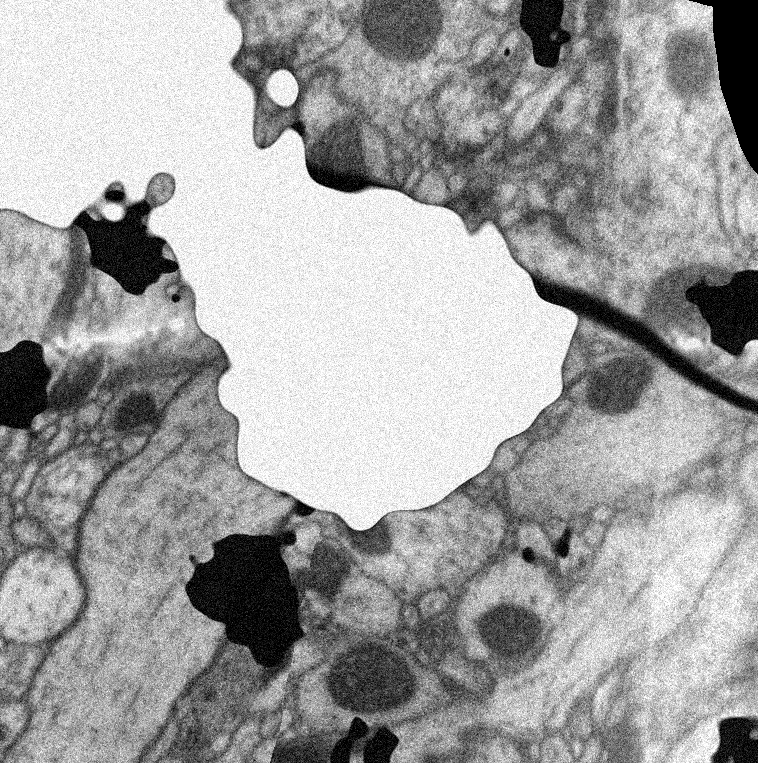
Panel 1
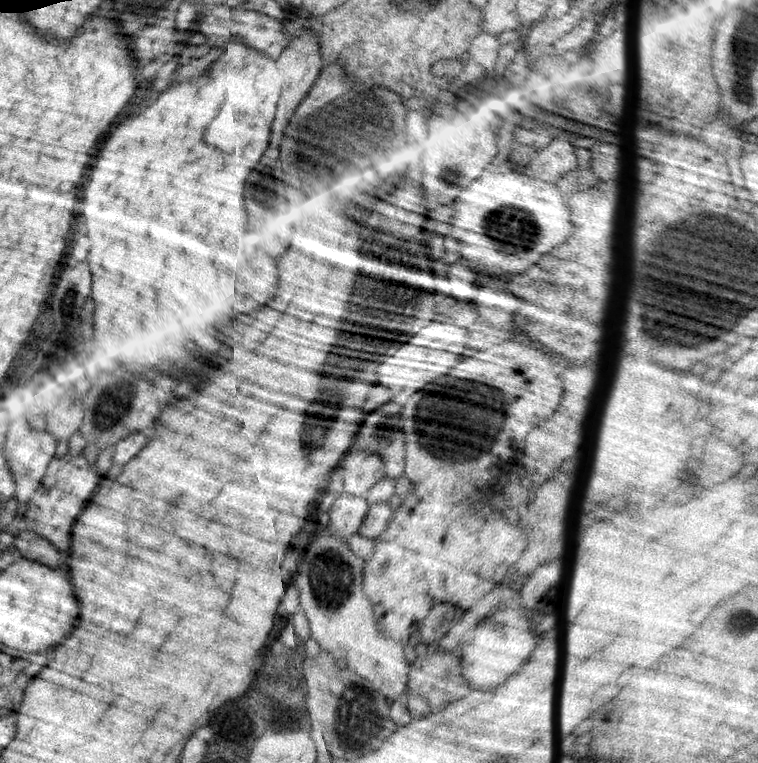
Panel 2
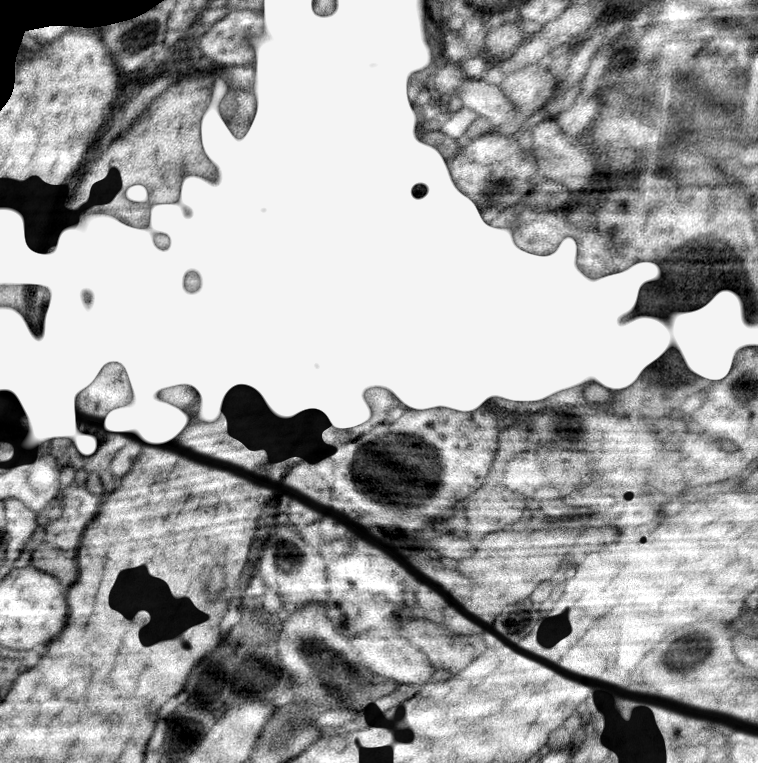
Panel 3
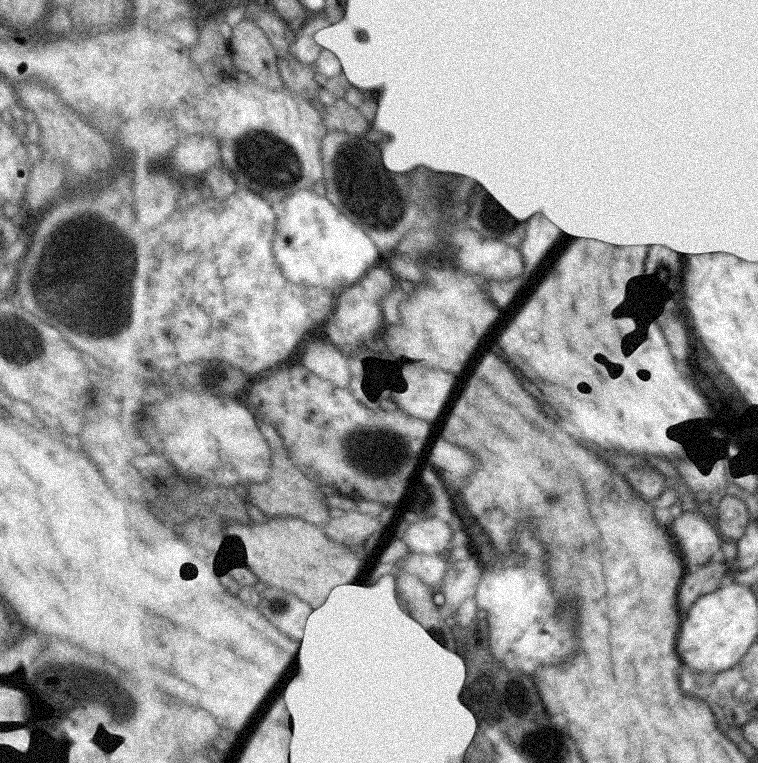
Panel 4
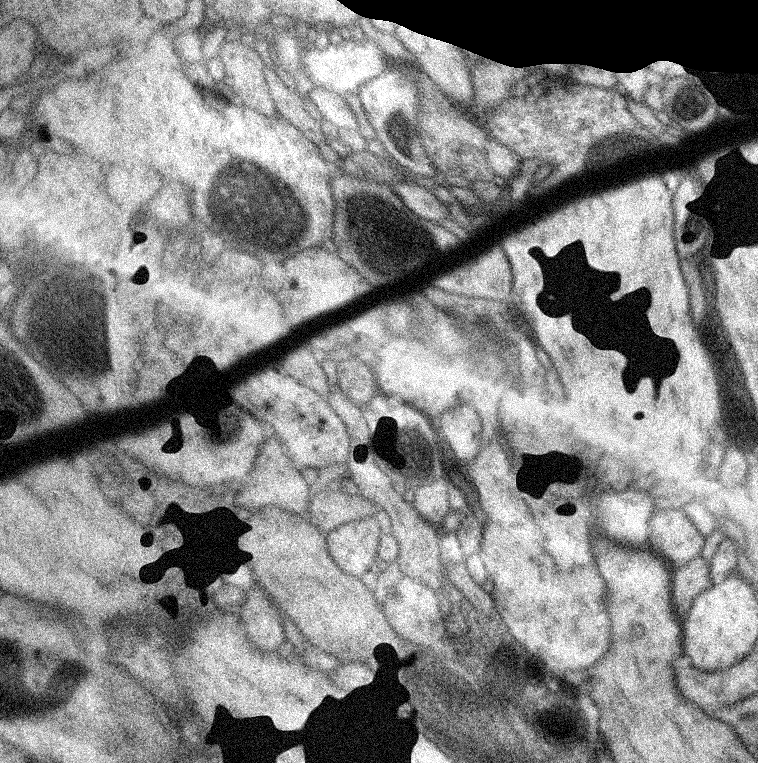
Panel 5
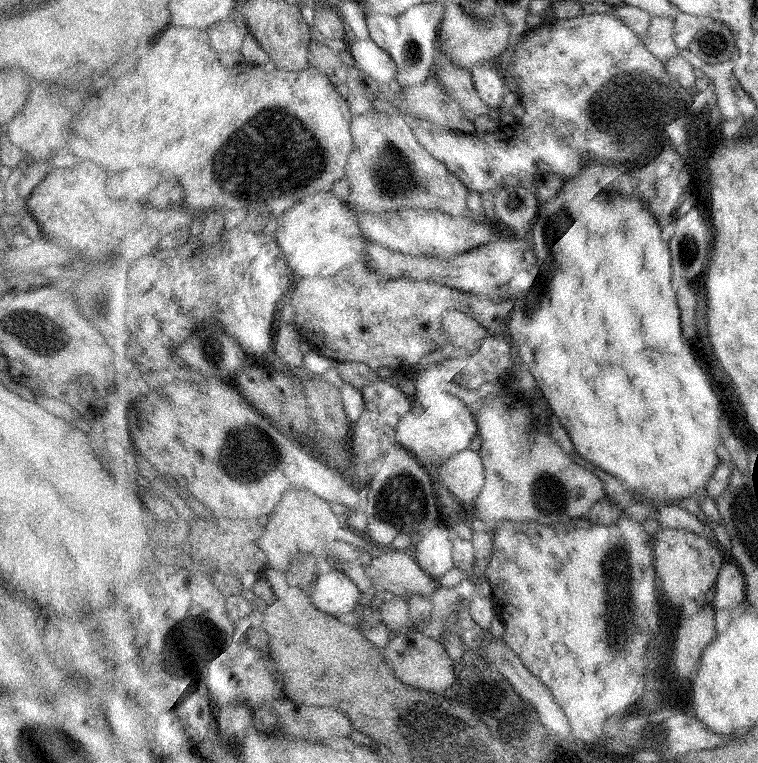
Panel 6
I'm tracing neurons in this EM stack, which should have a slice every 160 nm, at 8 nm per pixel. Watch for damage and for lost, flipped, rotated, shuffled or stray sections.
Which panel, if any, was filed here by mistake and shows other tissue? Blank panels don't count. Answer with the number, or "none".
none

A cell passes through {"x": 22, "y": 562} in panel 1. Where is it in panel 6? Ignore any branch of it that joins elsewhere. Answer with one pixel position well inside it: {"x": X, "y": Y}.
{"x": 733, "y": 685}

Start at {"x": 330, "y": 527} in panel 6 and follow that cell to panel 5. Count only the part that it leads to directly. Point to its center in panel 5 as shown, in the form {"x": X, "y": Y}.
{"x": 277, "y": 483}

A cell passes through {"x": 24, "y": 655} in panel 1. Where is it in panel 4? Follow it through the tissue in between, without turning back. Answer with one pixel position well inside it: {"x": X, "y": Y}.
{"x": 738, "y": 695}

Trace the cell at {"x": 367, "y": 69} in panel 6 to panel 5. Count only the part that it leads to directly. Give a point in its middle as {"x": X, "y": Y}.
{"x": 333, "y": 109}

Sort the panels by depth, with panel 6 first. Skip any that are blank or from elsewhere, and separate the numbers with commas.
6, 5, 4, 3, 2, 1

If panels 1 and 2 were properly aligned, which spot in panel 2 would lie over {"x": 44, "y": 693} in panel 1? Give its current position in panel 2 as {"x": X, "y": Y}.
{"x": 50, "y": 694}

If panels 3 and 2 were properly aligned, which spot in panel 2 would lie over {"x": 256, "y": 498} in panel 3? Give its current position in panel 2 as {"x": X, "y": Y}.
{"x": 294, "y": 502}

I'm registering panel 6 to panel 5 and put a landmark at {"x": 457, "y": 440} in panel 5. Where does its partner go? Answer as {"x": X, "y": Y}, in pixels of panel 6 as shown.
{"x": 447, "y": 485}

